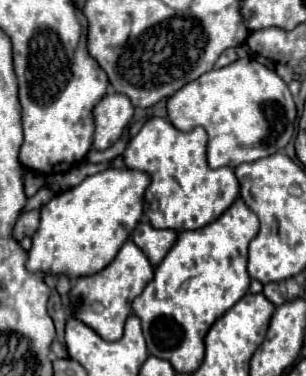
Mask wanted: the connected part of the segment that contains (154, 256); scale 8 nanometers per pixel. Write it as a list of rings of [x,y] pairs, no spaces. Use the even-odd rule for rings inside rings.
[[[142,219],[130,235],[130,239],[146,253],[152,265],[158,265],[158,261],[162,261],[162,257],[170,251],[170,245],[174,245],[174,237],[176,231],[154,229],[146,219]]]

